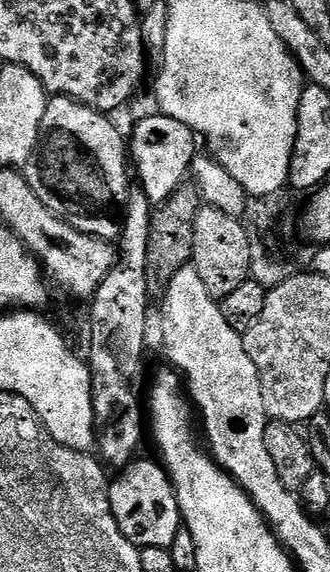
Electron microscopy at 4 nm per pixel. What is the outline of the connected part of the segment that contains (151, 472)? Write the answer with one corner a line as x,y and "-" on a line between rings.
137,460
124,467
118,474
121,475
109,482
109,503
119,524
119,532
127,536
132,546
138,548
170,546
175,536
183,529
183,523
173,482
164,466
157,460
153,462

